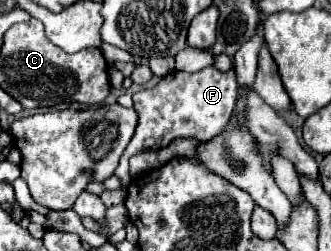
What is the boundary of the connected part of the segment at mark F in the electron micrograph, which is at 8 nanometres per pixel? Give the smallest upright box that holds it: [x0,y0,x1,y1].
[114,68,238,190]

